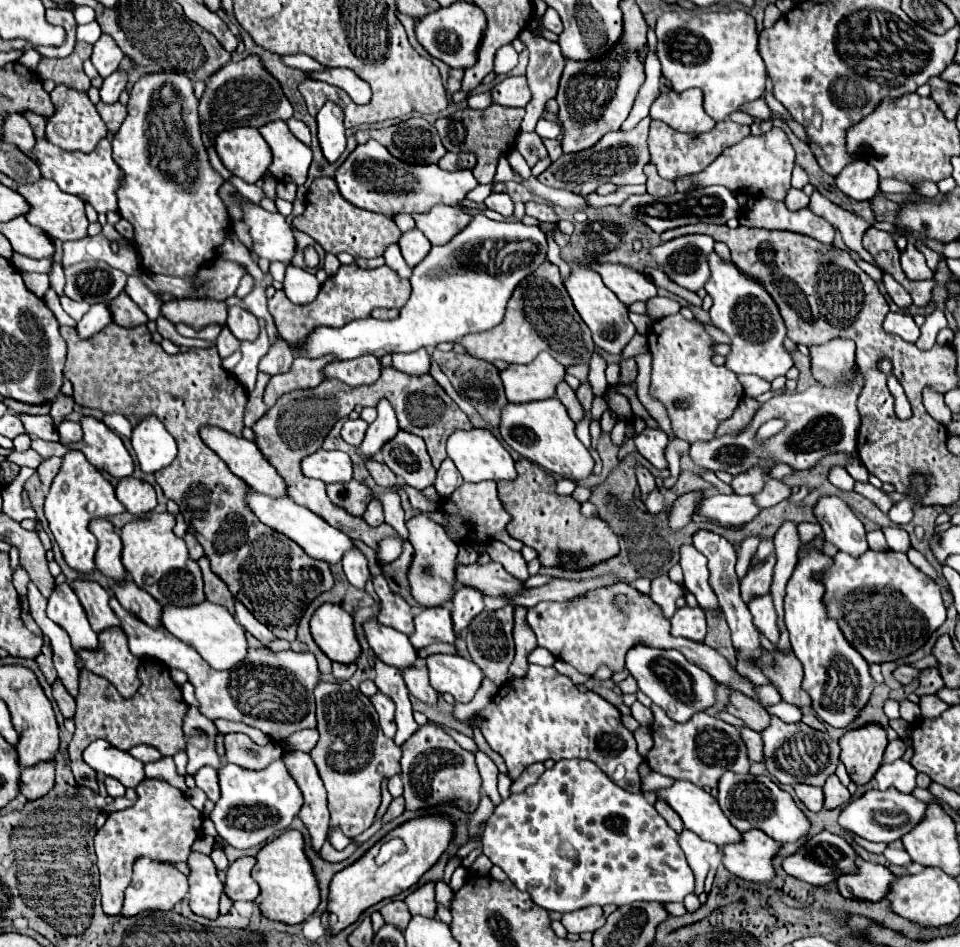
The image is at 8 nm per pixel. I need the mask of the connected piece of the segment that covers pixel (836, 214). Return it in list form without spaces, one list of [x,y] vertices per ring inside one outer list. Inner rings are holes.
[[[816,188],[810,196],[810,204],[808,208],[812,212],[816,212],[818,216],[824,216],[832,226],[836,226],[846,242],[846,246],[850,250],[856,250],[864,260],[868,260],[870,264],[874,264],[872,256],[862,248],[862,234],[866,232],[866,228],[870,226],[878,226],[878,229],[885,230],[891,234],[895,234],[896,227],[889,222],[876,222],[876,224],[868,224],[864,218],[860,216],[854,216],[854,212],[848,212],[844,208],[840,208],[838,204],[830,202],[826,196],[822,196]]]

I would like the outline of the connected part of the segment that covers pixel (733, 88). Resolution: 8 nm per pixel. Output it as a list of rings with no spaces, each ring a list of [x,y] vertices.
[[[744,10],[732,12],[664,12],[656,22],[658,36],[658,58],[662,64],[662,74],[672,82],[676,92],[684,92],[688,88],[700,88],[704,92],[704,110],[716,122],[728,118],[728,114],[736,112],[742,104],[752,102],[764,94],[766,88],[766,66],[758,54],[758,30],[756,20]]]

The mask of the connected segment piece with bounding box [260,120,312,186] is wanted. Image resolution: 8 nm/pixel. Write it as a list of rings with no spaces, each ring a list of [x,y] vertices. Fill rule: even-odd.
[[[270,122],[260,128],[262,138],[268,142],[274,160],[270,164],[270,172],[276,180],[294,182],[302,186],[306,182],[306,174],[312,162],[312,150],[306,144],[300,144],[296,136],[288,132],[286,122]]]

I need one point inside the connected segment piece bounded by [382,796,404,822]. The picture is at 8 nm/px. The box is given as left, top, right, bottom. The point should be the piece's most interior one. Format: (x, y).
(396, 808)

